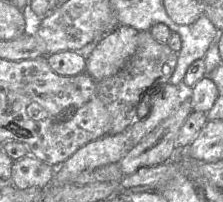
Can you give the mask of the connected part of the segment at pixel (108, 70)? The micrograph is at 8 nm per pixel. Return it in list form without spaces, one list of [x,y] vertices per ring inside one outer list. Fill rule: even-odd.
[[[118,25],[86,52],[86,71],[96,82],[116,74],[137,48],[138,30]]]

